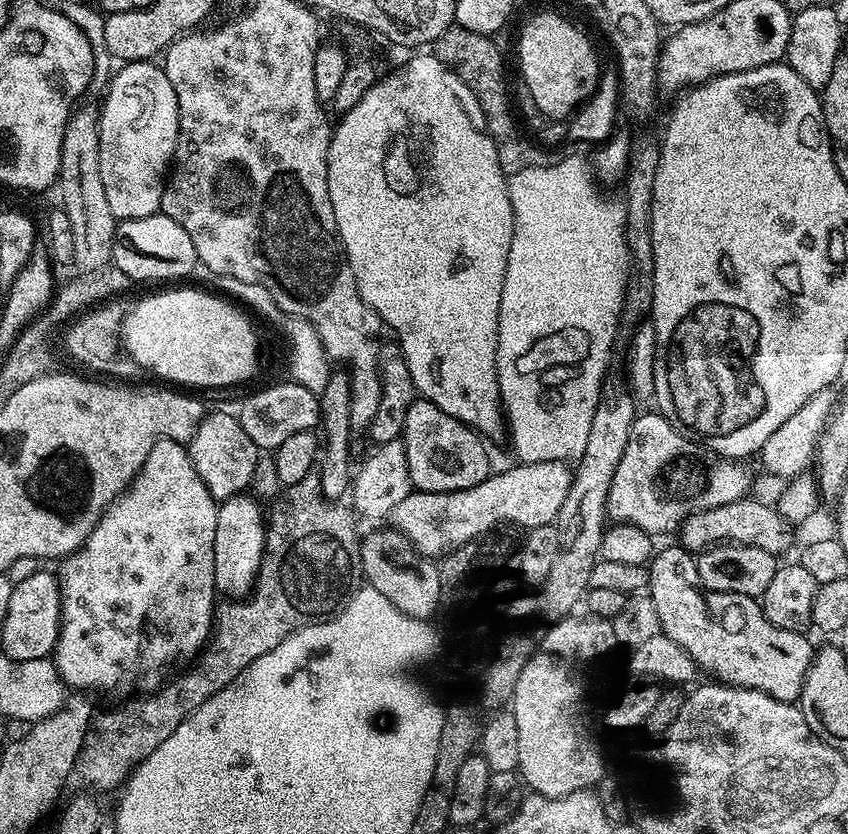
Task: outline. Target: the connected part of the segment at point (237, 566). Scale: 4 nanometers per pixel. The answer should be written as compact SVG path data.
M251 494L231 496L216 509L216 533L214 534L214 582L217 593L224 598L244 598L251 593L260 563L264 557L264 534L266 531L265 513L260 513L261 501Z

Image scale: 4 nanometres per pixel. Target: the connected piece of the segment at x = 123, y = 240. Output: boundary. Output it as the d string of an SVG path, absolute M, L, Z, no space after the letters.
M157 214L146 218L122 220L116 225L111 263L124 271L132 282L138 280L176 280L198 268L194 242L174 218Z

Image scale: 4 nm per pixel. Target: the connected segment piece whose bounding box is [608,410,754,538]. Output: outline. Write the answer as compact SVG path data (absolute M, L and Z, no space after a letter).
M651 410L652 412L641 411L636 417L636 421L630 426L630 442L626 442L626 450L622 454L622 462L618 462L618 470L614 470L614 482L610 486L610 494L608 495L608 515L620 522L629 524L637 524L643 532L647 532L653 538L659 538L663 532L679 533L679 530L685 522L696 512L709 512L718 506L726 506L730 502L738 502L745 499L753 491L754 476L748 473L747 463L737 462L735 459L727 456L719 456L714 450L705 448L704 445L698 443L697 440L692 440L689 436L684 436L678 429L670 423L664 416L660 415L659 411Z

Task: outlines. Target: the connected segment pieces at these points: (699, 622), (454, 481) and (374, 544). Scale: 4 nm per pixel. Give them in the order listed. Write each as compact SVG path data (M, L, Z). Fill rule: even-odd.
M683 546L675 547L664 548L661 552L659 549L647 565L649 584L646 592L654 602L654 610L658 610L661 633L678 642L678 646L694 658L697 669L701 673L709 672L713 681L732 688L753 688L779 700L799 701L804 675L808 673L814 655L814 644L807 640L807 635L774 626L774 622L766 618L761 601L755 596L711 592L700 582L696 556Z
M417 398L413 400L410 410L406 410L406 422L402 433L406 463L410 465L410 478L413 489L417 492L457 492L478 486L490 474L488 468L488 448L479 432L463 424L458 418L438 410L434 402Z
M391 526L380 528L363 537L360 541L360 571L367 587L378 590L378 594L386 594L402 614L415 620L431 621L432 615L437 615L440 595L442 594L442 577L437 561L422 555L402 533Z

